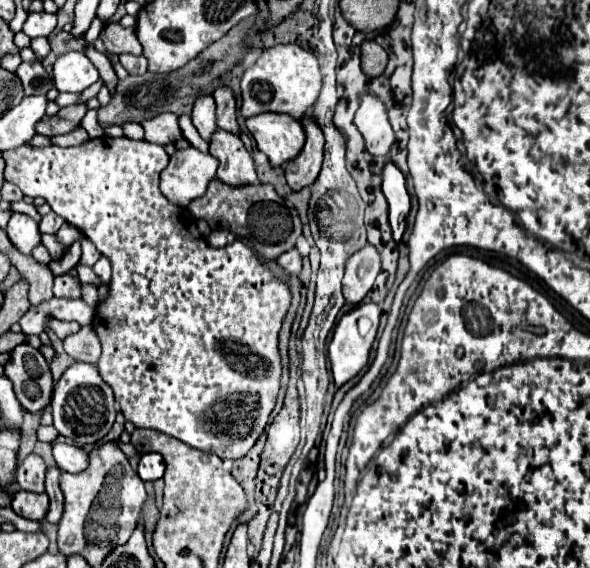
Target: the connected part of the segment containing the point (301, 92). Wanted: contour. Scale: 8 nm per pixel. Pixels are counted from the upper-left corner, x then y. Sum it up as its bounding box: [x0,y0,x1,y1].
[240,44,322,120]

